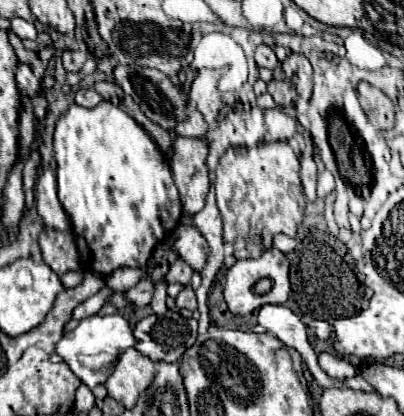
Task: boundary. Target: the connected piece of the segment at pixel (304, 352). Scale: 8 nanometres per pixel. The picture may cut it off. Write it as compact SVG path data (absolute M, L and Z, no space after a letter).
M264 305L258 313L258 325L262 325L268 333L276 335L284 345L294 347L302 359L308 363L310 373L314 375L314 381L320 387L336 387L336 385L346 385L350 389L358 389L364 393L374 393L374 387L364 381L360 375L352 377L352 379L344 379L344 381L336 381L332 377L328 377L322 367L318 365L318 355L314 353L308 335L306 335L306 325L300 321L300 317L296 317L288 307L284 305Z

